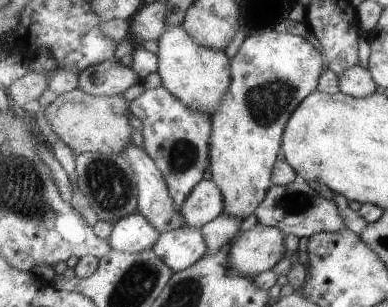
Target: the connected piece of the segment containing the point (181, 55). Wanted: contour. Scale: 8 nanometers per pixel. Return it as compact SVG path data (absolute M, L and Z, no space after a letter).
M174 26L167 28L158 40L157 54L162 85L193 110L201 110L212 117L233 83L231 59L226 53L198 45L182 26Z

